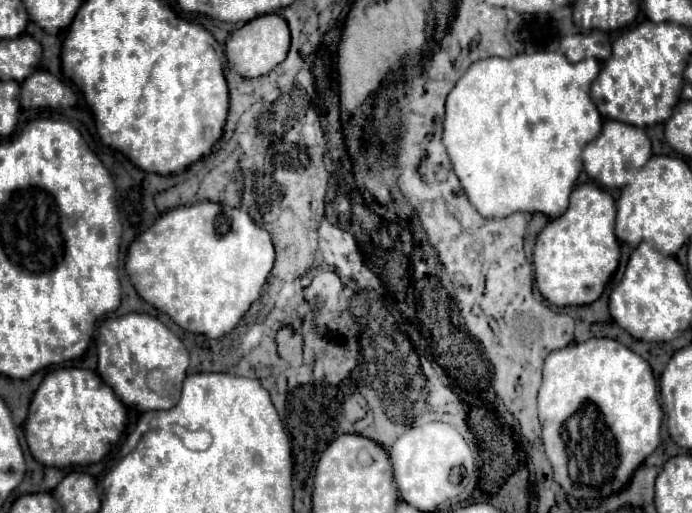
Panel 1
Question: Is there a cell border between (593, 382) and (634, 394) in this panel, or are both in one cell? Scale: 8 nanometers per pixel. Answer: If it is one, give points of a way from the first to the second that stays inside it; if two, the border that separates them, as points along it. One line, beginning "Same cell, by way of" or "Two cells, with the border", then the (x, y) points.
Same cell, by way of (626, 376)

